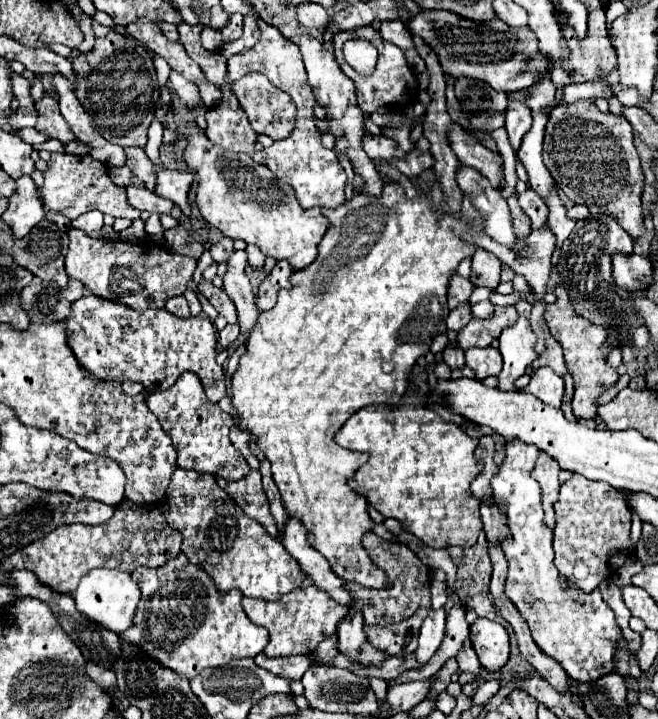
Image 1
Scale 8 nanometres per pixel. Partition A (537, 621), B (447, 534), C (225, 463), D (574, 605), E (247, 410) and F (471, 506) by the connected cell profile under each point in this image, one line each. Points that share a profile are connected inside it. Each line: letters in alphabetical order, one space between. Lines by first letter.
A D
B F
C
E

